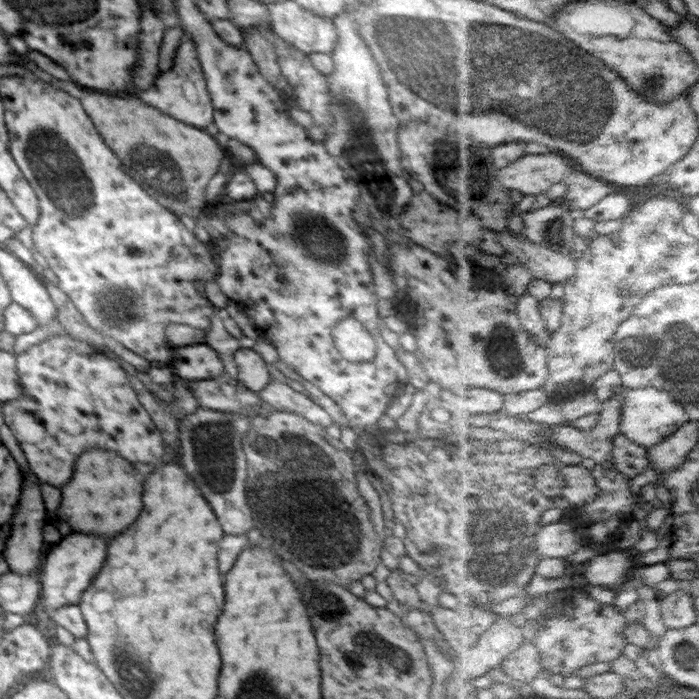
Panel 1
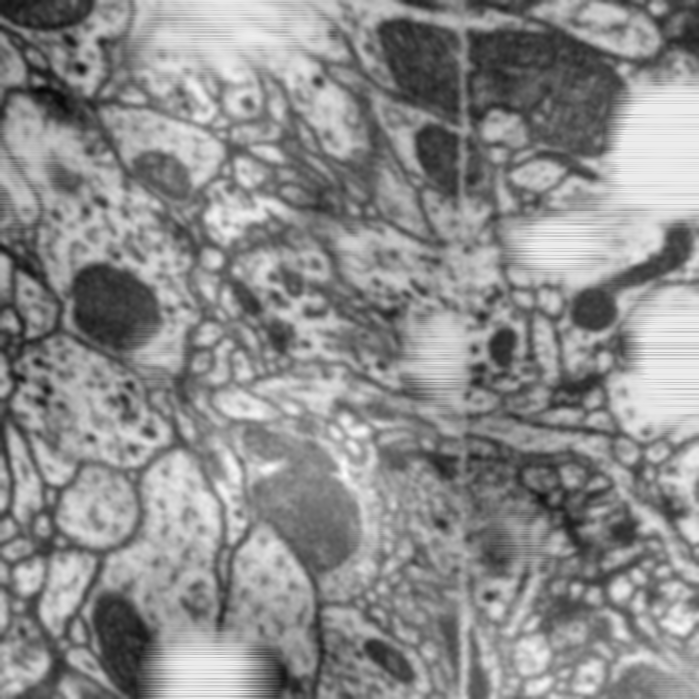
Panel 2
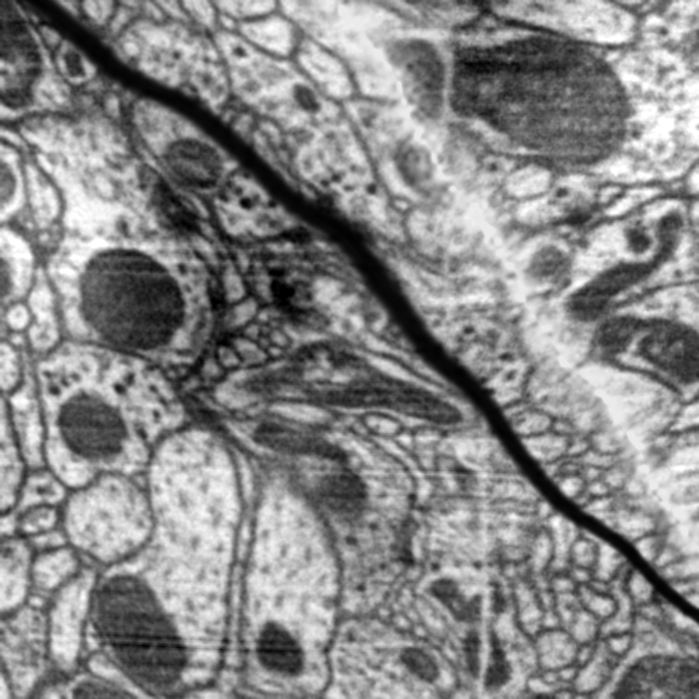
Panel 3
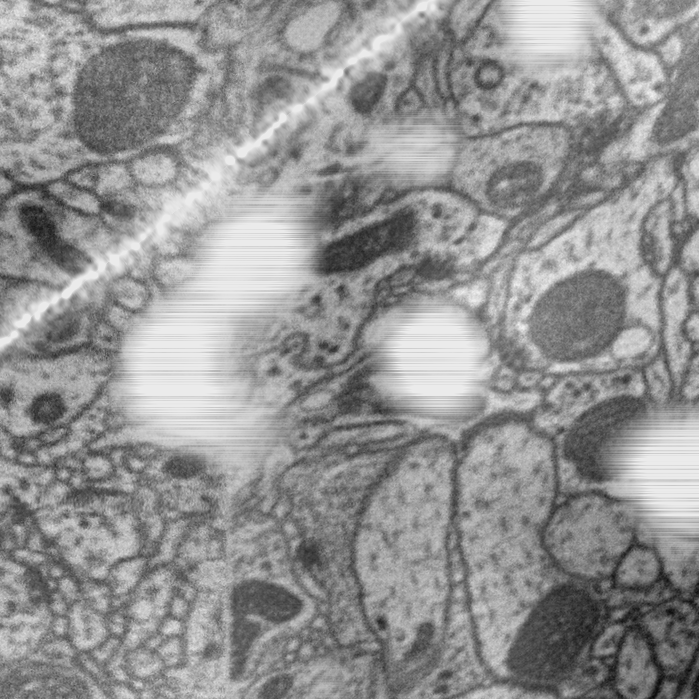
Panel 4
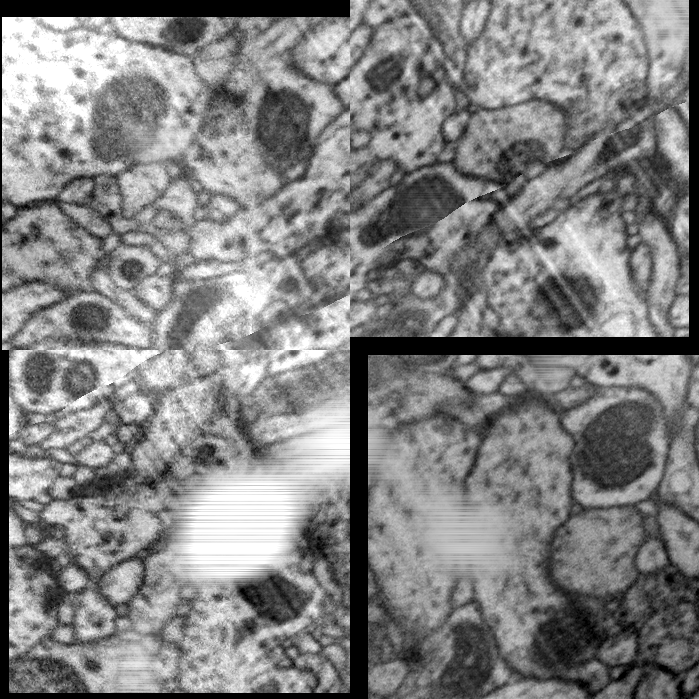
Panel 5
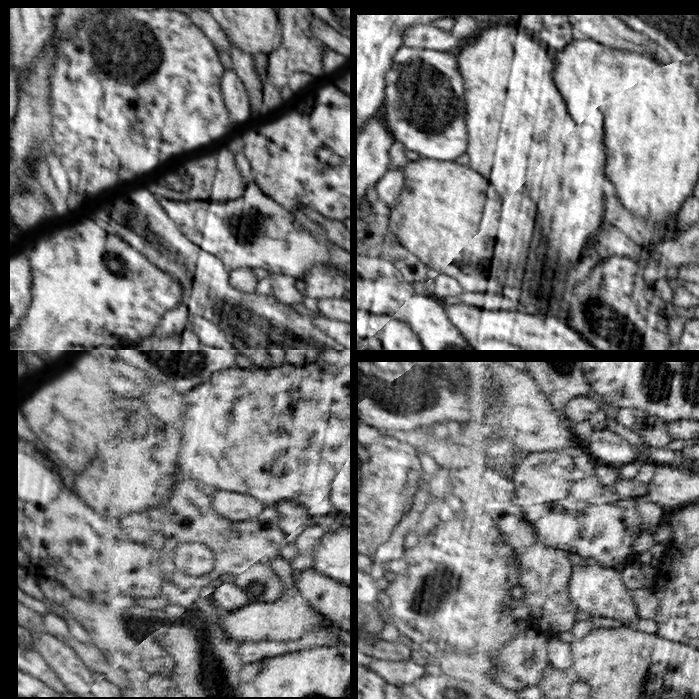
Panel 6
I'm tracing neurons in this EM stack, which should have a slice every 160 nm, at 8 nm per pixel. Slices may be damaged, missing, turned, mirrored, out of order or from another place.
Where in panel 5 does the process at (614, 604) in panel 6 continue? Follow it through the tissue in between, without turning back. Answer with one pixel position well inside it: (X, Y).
(115, 585)

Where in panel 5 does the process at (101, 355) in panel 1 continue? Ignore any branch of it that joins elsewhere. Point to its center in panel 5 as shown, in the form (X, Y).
(621, 439)

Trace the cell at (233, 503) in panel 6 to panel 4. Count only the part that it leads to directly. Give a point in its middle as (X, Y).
(146, 169)

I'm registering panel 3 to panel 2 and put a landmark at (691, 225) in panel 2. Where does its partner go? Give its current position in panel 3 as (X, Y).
(680, 225)

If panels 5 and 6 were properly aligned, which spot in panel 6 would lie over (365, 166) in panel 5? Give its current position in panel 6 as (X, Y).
(324, 184)

